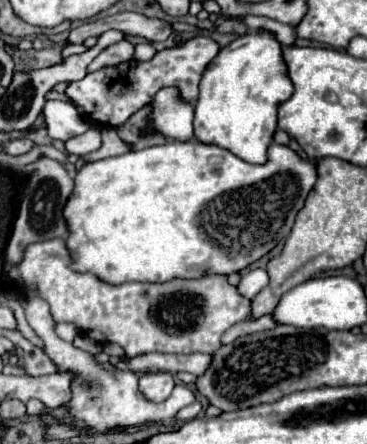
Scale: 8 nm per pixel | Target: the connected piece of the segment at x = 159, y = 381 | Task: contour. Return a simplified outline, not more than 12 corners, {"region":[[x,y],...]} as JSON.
{"region":[[168,372],[140,374],[138,388],[148,400],[164,402],[174,388]]}

